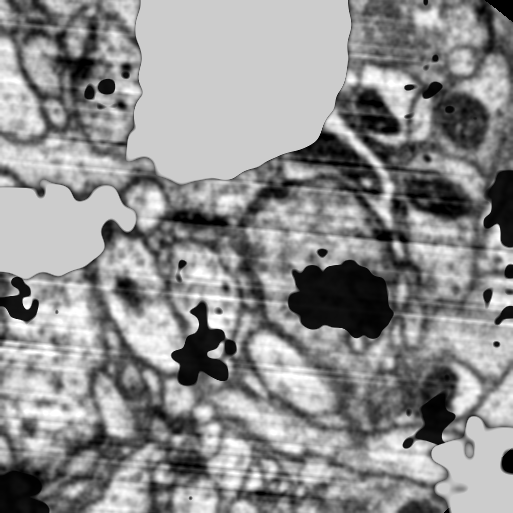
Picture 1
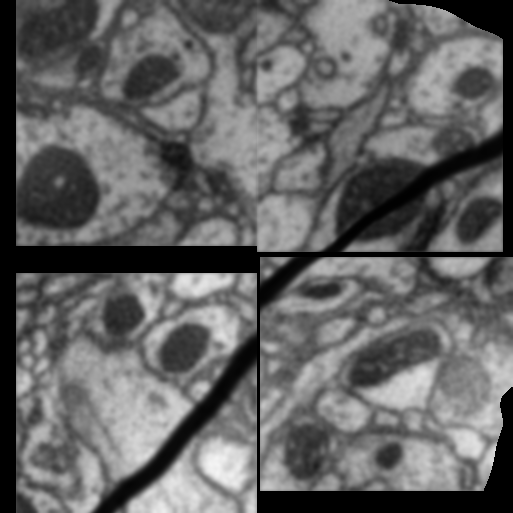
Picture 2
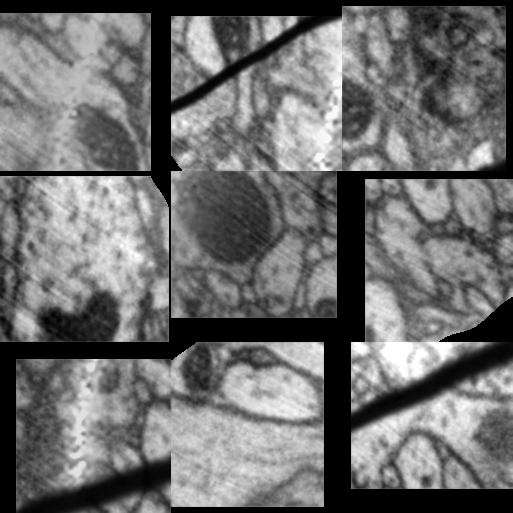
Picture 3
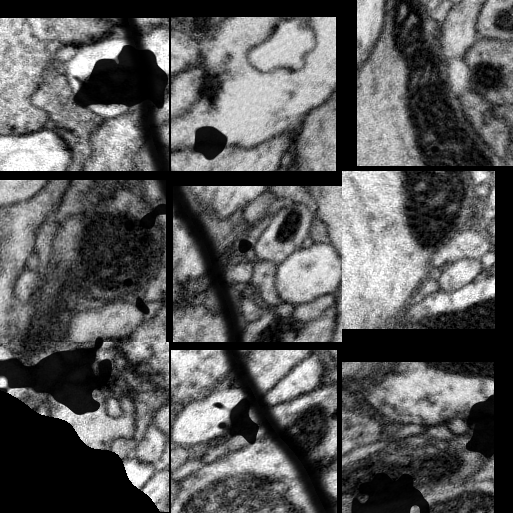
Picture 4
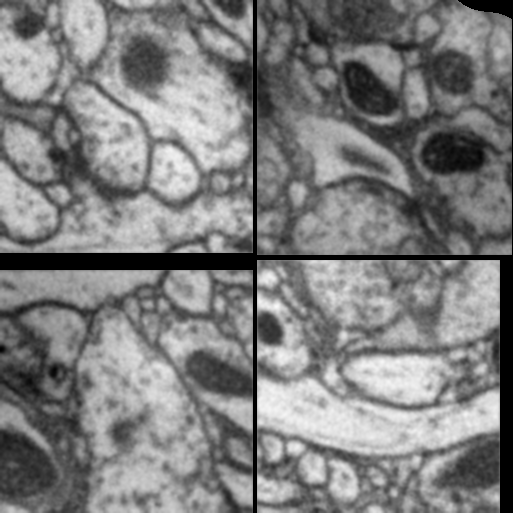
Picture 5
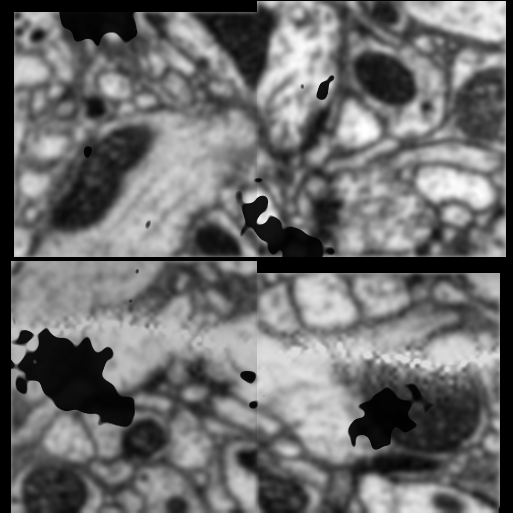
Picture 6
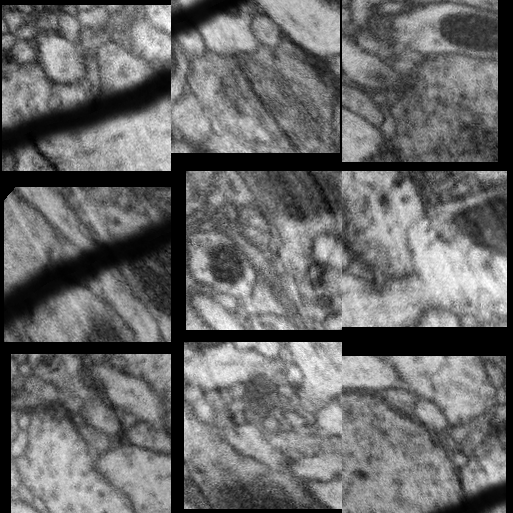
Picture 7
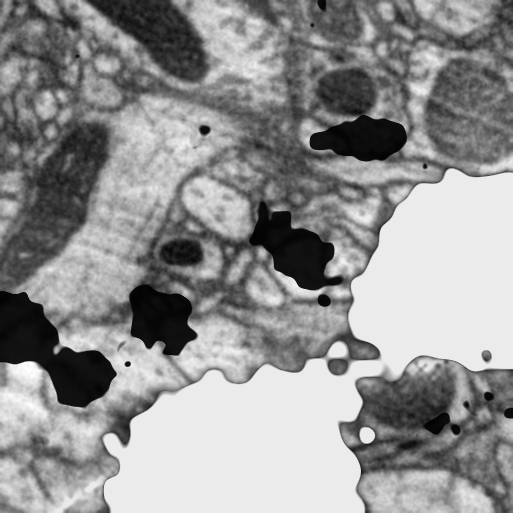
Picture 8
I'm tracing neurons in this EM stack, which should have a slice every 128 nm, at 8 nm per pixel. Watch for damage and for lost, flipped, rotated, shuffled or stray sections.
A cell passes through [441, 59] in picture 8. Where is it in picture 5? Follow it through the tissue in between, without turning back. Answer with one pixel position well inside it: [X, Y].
[103, 238]

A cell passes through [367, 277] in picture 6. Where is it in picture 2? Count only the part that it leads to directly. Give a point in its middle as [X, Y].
[304, 170]

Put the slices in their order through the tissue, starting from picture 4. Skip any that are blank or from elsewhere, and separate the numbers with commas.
4, 8, 6, 2, 3, 5, 1, 7

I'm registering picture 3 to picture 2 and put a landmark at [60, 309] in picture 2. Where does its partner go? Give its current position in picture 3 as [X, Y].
[126, 78]

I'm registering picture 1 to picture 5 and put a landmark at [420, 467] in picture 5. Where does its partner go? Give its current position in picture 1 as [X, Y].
[308, 477]

